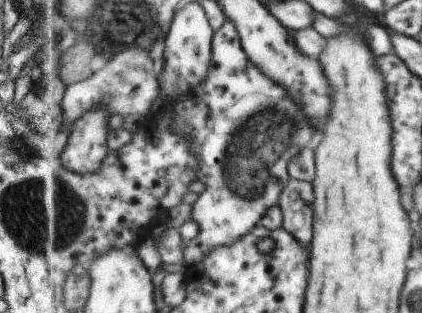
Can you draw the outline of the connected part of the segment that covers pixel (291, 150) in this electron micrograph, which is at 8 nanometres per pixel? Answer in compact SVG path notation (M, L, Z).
M226 20L214 33L213 51L214 58L209 76L191 94L178 101L173 110L175 116L173 126L178 134L186 135L191 140L193 151L201 162L197 179L206 188L192 204L191 218L198 226L198 233L183 245L184 264L193 266L204 261L214 249L236 245L260 224L269 208L279 204L282 191L289 185L291 179L289 173L291 158L294 158L304 146L308 146L314 138L312 126L308 124L300 106L294 104L287 90L266 76L249 59L233 21Z

